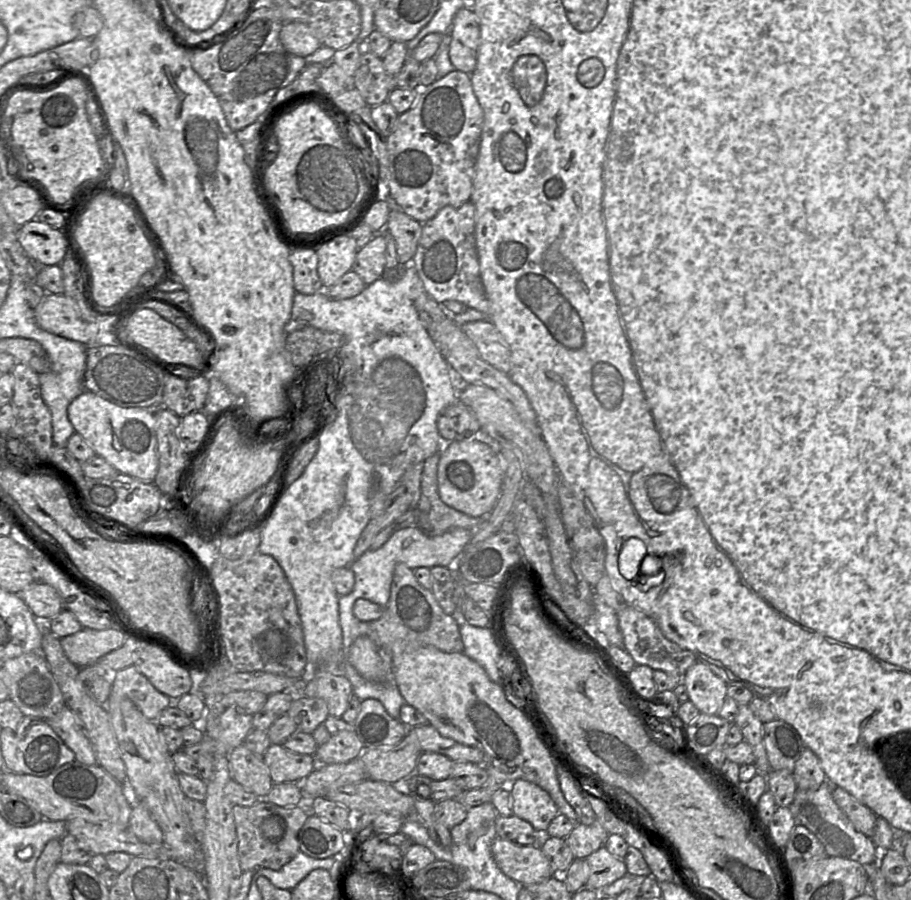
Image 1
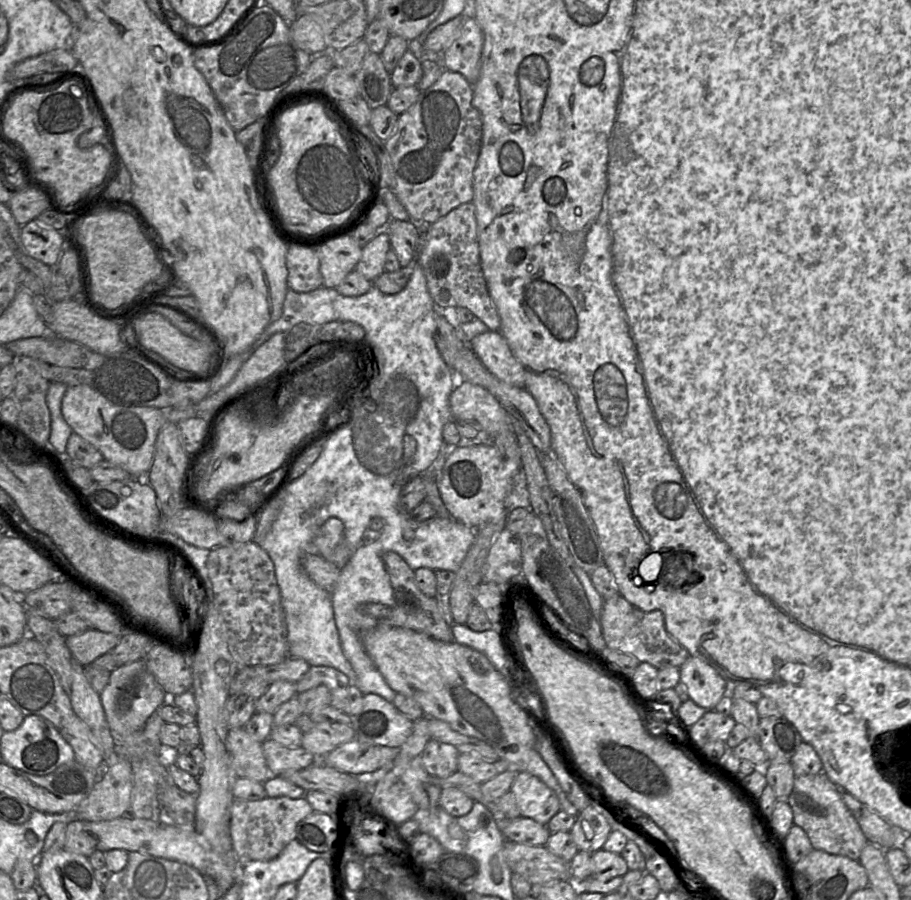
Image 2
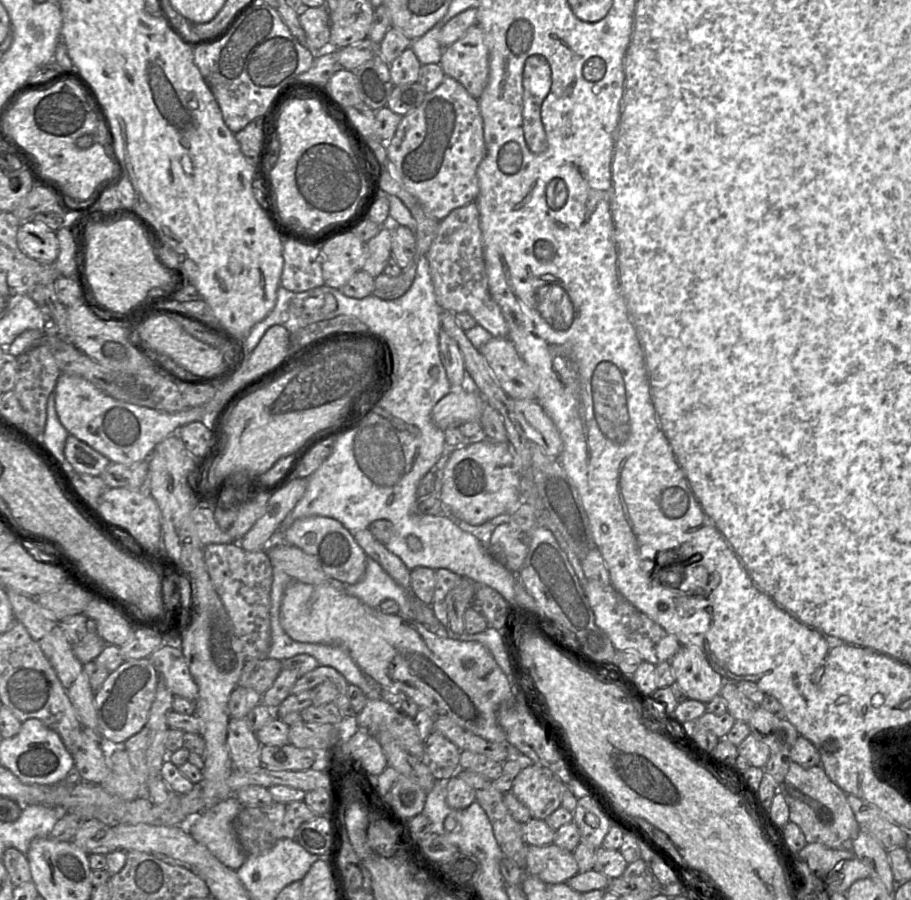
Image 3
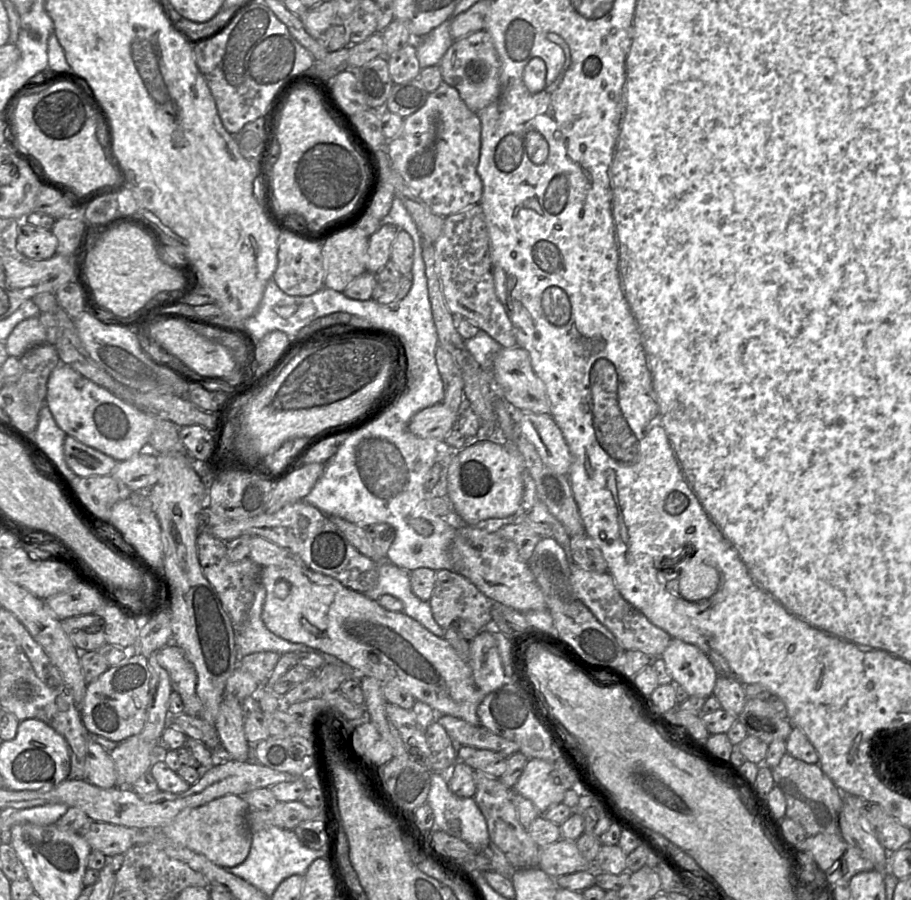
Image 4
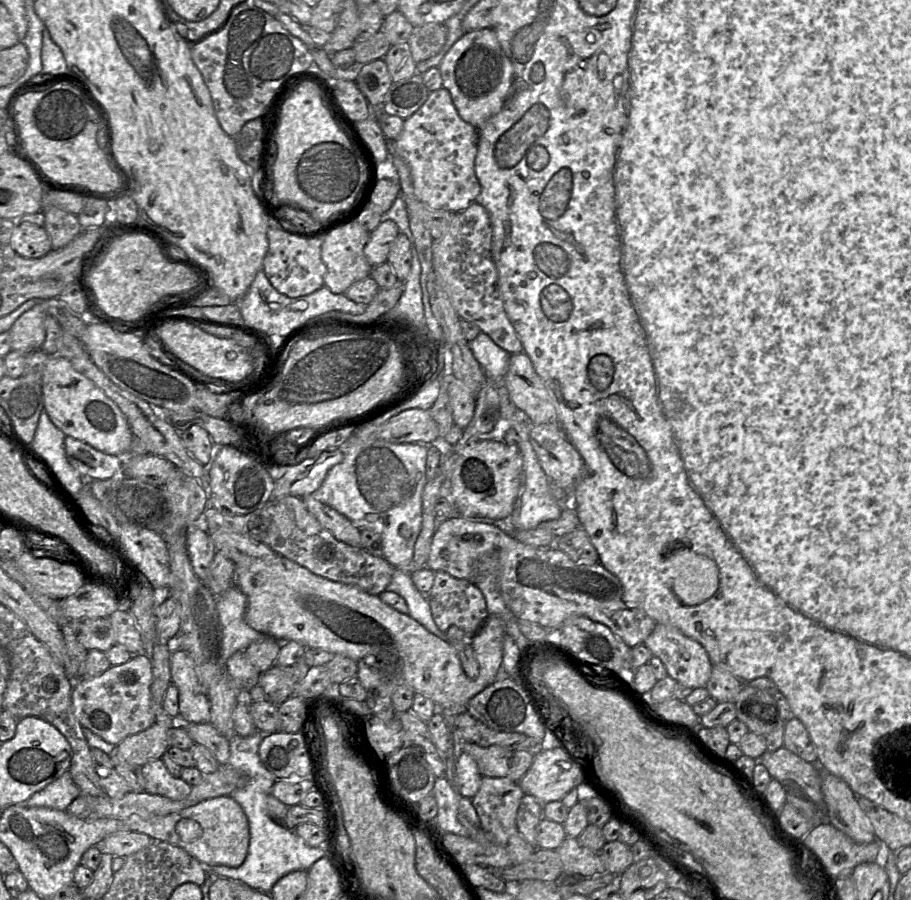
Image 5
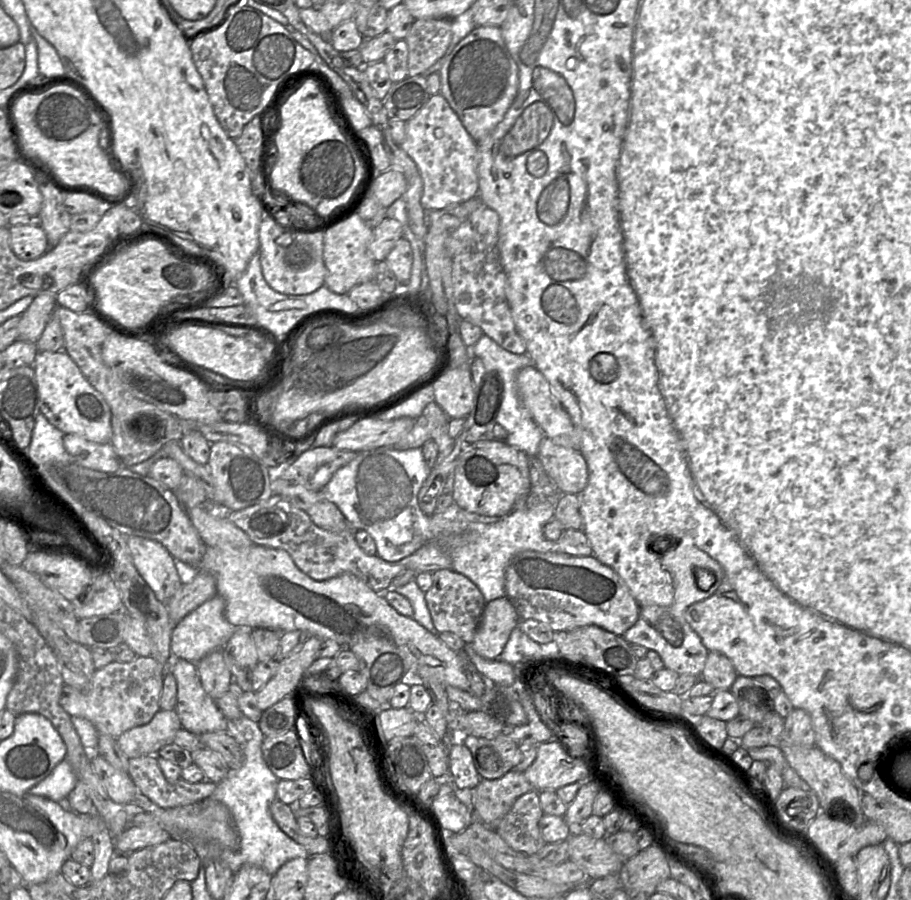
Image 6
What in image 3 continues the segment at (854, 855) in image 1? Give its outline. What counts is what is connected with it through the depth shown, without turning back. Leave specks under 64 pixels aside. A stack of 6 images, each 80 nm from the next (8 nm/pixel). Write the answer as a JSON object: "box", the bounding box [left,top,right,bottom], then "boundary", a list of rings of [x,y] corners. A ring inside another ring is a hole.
{"box":[779,760,860,850],"boundary":[[[791,760],[779,792],[789,807],[789,821],[795,823],[807,843],[820,843],[832,849],[852,850],[854,839],[860,832],[847,794],[826,774],[821,765],[803,767]]]}

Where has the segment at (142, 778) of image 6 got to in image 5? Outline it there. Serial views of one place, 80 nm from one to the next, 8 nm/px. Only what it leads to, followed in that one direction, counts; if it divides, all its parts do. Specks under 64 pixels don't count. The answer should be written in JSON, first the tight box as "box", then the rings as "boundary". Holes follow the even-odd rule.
{"box":[141,759,192,800],"boundary":[[[161,759],[144,764],[141,770],[145,779],[144,791],[147,793],[180,800],[191,792],[192,786],[181,777],[171,775]]]}

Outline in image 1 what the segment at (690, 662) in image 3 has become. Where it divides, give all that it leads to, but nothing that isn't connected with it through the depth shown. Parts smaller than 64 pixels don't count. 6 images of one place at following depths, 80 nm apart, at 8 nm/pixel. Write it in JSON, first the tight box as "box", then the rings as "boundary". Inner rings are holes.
{"box":[682,661,728,715],"boundary":[[[696,661],[682,677],[688,699],[702,714],[718,715],[728,684],[704,662]]]}

